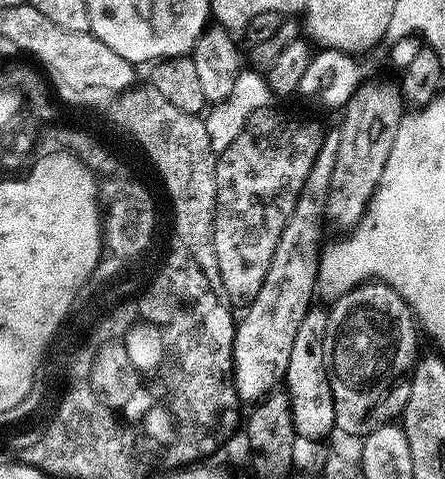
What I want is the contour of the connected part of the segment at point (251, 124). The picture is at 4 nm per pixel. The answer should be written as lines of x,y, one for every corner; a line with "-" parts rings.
274,106
263,107
255,111
245,122
244,129
238,134
237,139
224,152
218,154
216,161
216,179
219,187
220,203
223,204
222,210
219,211
219,225
216,235
219,240
219,258
222,290
228,291
235,299
245,299
251,301
256,298
255,294
263,287
263,282
267,279
267,274
271,271
271,262
275,259
275,250
279,247
279,238
283,235
283,230
287,231
289,227
289,216
299,199
299,192
305,186
310,171
315,168
317,160
320,158
319,150
323,147
323,131
311,119
294,119
291,115
286,115
283,111
274,111

